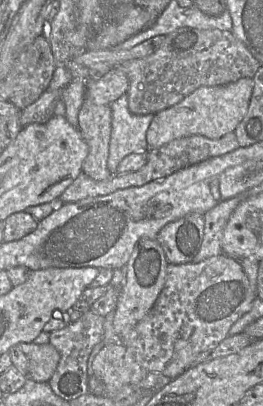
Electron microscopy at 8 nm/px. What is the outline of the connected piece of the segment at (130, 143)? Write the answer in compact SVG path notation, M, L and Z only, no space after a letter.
M126 92L109 106L112 111L112 129L107 167L110 173L114 175L119 163L126 156L148 151L146 132L153 115L135 115L131 113Z

